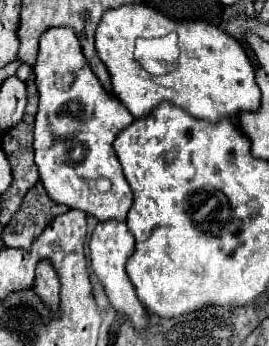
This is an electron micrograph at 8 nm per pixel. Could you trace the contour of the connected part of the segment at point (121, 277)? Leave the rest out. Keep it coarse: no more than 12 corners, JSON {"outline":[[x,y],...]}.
{"outline":[[98,222],[90,266],[112,306],[138,330],[148,312],[124,270],[134,236],[126,222]]}

